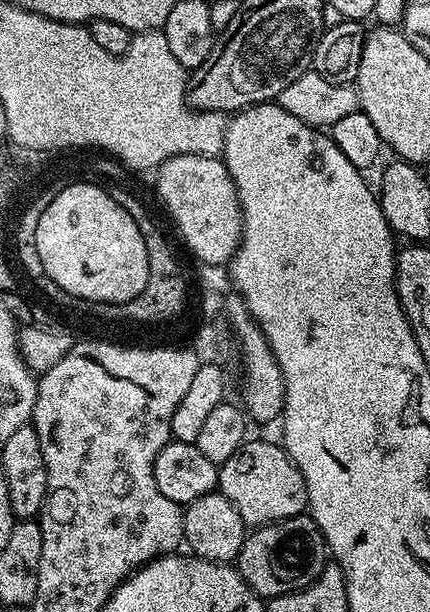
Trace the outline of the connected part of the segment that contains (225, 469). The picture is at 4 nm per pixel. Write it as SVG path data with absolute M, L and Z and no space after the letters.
M247 439L246 443L220 465L218 487L224 498L236 506L240 518L247 526L274 524L278 520L287 520L301 516L307 511L306 487L300 470L292 462L281 443L270 440Z

